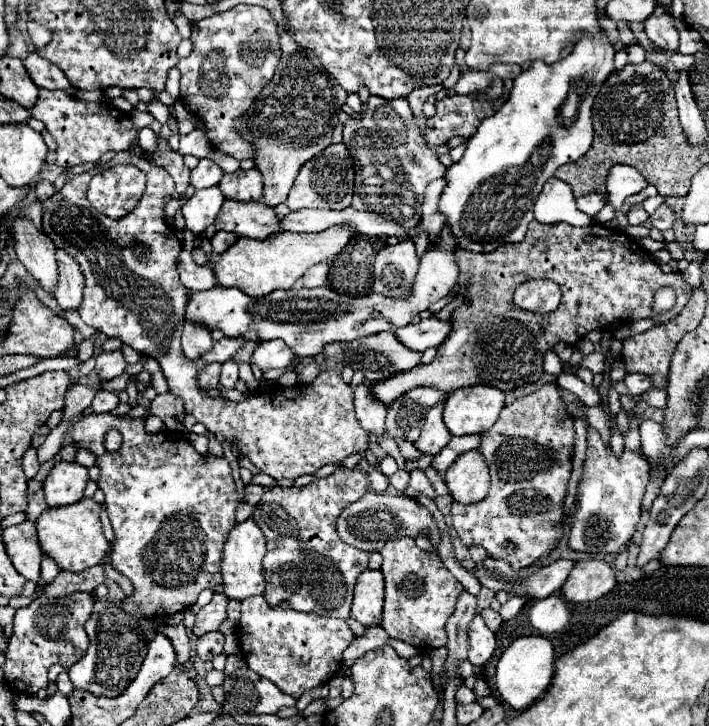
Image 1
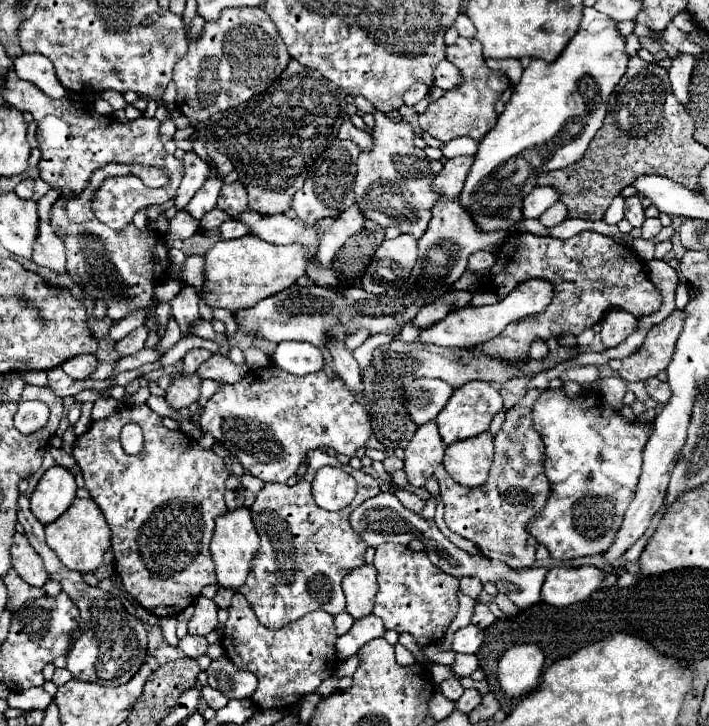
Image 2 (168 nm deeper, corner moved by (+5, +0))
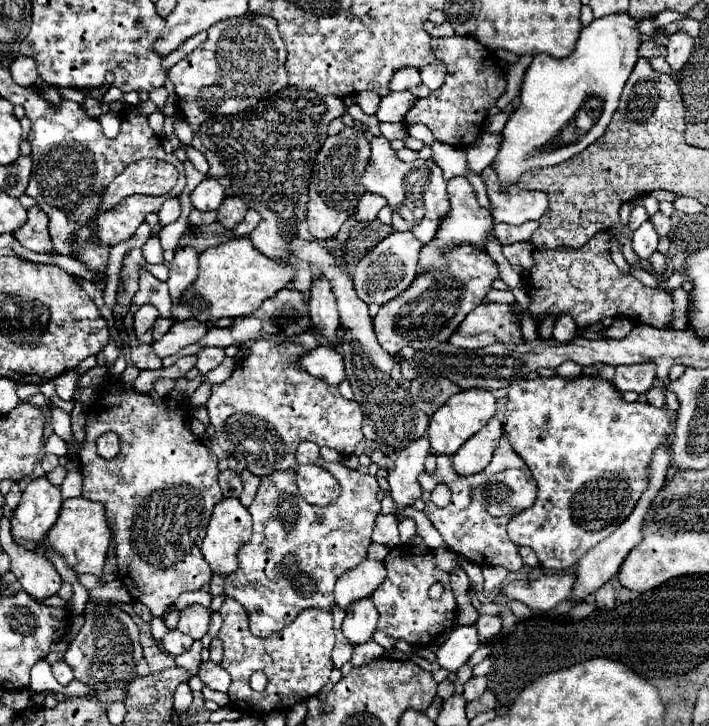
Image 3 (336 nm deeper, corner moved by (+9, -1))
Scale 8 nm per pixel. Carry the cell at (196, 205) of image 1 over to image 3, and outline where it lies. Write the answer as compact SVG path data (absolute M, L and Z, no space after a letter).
M205 178L191 192L191 204L197 210L217 210L223 198L225 198L225 188L213 178Z

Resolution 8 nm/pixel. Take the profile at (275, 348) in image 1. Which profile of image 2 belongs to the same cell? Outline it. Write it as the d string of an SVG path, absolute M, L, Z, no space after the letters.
M279 343L273 351L273 363L293 375L309 375L323 371L323 351L311 343Z

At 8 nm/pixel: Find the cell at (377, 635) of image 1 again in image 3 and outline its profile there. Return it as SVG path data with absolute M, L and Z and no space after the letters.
M365 598L365 600L357 600L355 604L349 606L341 630L343 630L343 636L347 638L347 642L357 646L357 644L373 640L377 622L379 622L379 612L373 606L373 602L369 598Z

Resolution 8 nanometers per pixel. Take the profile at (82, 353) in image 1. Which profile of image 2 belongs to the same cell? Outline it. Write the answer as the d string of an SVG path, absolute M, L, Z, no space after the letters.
M79 355L69 359L67 363L61 365L61 369L71 377L71 379L89 379L91 373L97 369L99 361L95 355Z

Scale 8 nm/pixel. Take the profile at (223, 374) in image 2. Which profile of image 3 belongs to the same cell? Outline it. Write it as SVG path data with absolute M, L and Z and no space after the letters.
M201 348L199 354L197 354L197 370L201 374L213 370L215 366L219 366L225 358L225 352L223 348Z

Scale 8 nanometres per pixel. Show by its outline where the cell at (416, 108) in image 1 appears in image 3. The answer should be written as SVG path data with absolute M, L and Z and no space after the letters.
M405 68L405 70L399 70L395 72L395 78L391 80L391 90L411 90L415 86L421 84L421 78L419 78L419 72L415 68Z

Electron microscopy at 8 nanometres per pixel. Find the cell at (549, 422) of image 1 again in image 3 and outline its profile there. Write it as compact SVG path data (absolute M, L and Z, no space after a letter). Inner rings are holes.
M505 432L501 436L497 450L493 452L493 460L483 472L473 474L469 478L461 478L453 470L451 458L441 454L437 456L435 474L423 472L419 476L419 482L423 488L421 498L425 500L423 512L433 522L433 526L439 530L439 534L443 536L443 540L447 542L451 550L463 554L467 560L471 560L477 566L497 566L499 564L507 568L509 572L517 572L519 568L523 568L519 546L513 544L507 536L507 524L509 524L509 518L513 518L517 512L529 508L535 502L537 488L535 488L535 480L527 464L523 464L521 456L517 456L517 452L511 450L511 442L507 440ZM437 482L449 484L453 492L451 504L445 508L439 508L431 502L431 492Z

